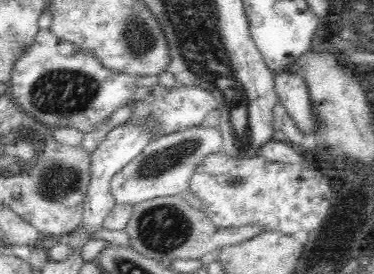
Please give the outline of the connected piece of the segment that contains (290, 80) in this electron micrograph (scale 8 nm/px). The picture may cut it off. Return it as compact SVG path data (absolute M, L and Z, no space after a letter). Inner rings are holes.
M278 70L274 74L275 90L279 101L287 109L290 117L297 123L298 129L309 135L318 122L312 118L312 106L308 96L308 86L301 74L290 70Z

